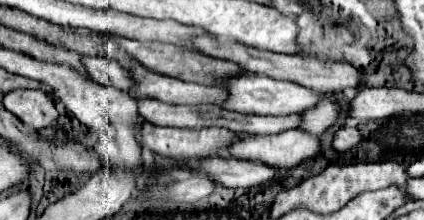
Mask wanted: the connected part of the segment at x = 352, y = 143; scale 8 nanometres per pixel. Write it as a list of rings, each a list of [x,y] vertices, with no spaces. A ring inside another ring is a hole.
[[[345,125],[341,127],[337,133],[335,133],[335,141],[333,141],[333,147],[339,151],[339,153],[347,153],[349,149],[355,149],[359,147],[363,141],[361,137],[361,131],[357,127],[351,127],[351,125]]]

